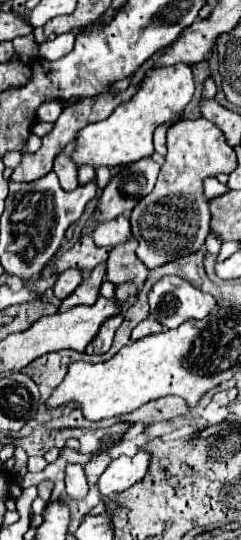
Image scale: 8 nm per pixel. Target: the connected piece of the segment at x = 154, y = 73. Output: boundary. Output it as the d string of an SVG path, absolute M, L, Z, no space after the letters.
M177 63L169 67L151 67L145 77L141 79L135 97L131 101L121 103L115 111L97 123L87 125L77 135L77 147L73 151L73 161L77 165L127 165L139 161L143 157L151 157L153 149L153 131L159 125L177 123L183 117L183 109L191 101L195 91L193 69L187 63Z

